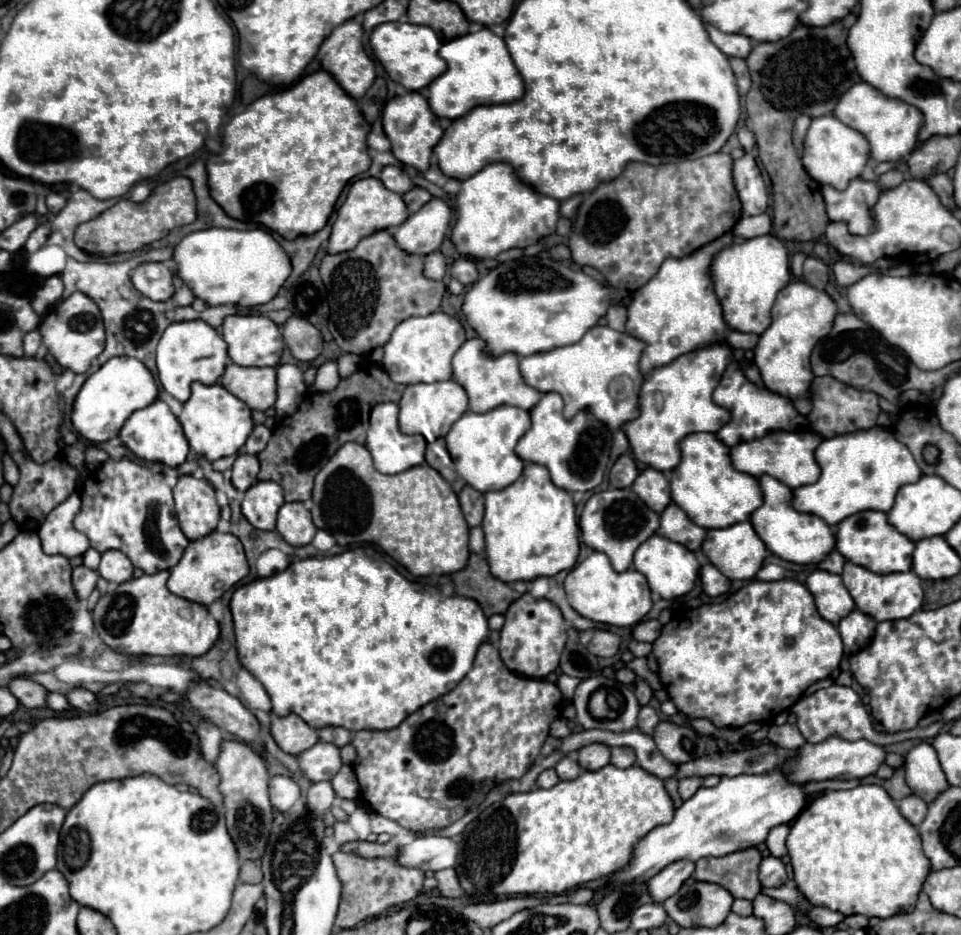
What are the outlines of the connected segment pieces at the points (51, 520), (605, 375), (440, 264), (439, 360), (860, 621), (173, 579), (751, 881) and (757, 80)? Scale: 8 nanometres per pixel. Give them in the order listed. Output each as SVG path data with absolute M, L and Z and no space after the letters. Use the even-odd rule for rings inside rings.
M74 492L46 516L44 524L38 530L46 554L62 554L66 558L74 558L82 556L90 548L86 534L78 532L72 524L74 516L80 512L80 506L80 494Z
M596 324L576 344L520 358L520 372L526 384L538 388L538 392L558 392L564 398L564 416L568 420L580 410L590 410L610 430L618 430L640 412L638 392L644 378L638 370L638 360L642 350L642 340Z
M430 252L424 256L424 276L430 280L442 280L446 274L446 258L442 252Z
M434 312L430 316L414 316L398 324L390 340L384 344L382 368L398 384L450 380L452 378L450 360L454 352L464 344L464 340L466 338L464 338L462 324L444 312Z
M858 610L850 612L850 616L844 616L838 622L838 632L842 636L846 654L856 654L862 648L866 648L874 634L874 628L876 628L876 622Z
M212 532L204 538L192 540L188 548L184 550L182 560L170 570L168 578L168 590L180 598L186 598L190 602L198 602L202 606L210 606L214 600L218 600L224 592L224 588L234 586L248 574L248 562L244 556L242 542L234 534L222 534ZM222 582L224 588L216 590L214 584Z
M746 848L722 858L702 858L696 862L694 878L724 886L734 898L754 900L762 890L758 880L758 864L762 854L758 848Z
M850 14L850 16L842 18L840 22L834 22L824 28L812 28L812 26L798 24L790 36L786 36L778 42L756 44L750 52L750 56L746 58L746 64L750 68L750 78L752 78L750 92L746 94L746 112L748 112L748 118L752 120L752 130L756 134L756 142L760 148L760 160L762 160L766 172L770 174L770 180L774 186L774 234L778 238L816 240L826 228L828 216L826 216L820 184L814 182L806 174L806 170L800 162L800 156L792 144L792 122L798 114L808 114L812 118L832 114L838 98L852 84L856 84L860 80L852 54L846 46L846 36L854 22L856 22L856 18L854 18L854 14Z

